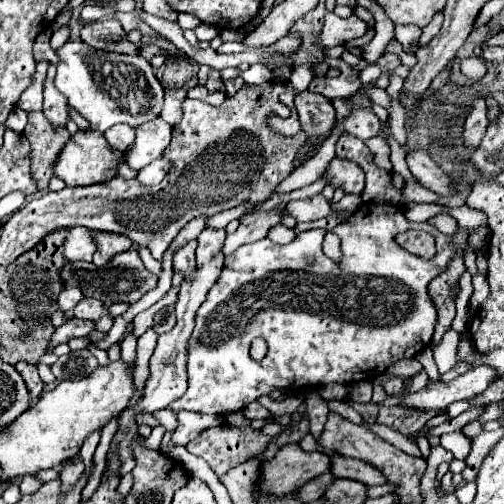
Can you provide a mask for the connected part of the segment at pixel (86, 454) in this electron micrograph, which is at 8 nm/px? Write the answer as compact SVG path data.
M98 429L98 431L95 431L94 433L92 433L92 435L90 435L90 437L85 439L80 449L79 454L81 454L83 462L85 464L86 472L89 472L91 470L91 461L93 459L96 447L99 443L100 435L101 435L101 429Z

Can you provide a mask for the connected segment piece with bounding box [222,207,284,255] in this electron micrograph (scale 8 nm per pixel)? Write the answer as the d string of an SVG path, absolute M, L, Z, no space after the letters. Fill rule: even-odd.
M278 207L278 209L272 209L272 211L260 211L260 213L244 217L240 221L240 227L226 237L222 253L230 255L244 243L254 243L258 239L264 239L268 229L272 225L280 223L280 209L284 209L284 207Z

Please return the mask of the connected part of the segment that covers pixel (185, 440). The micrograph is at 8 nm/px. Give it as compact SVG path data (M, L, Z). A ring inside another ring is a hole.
M180 411L178 413L178 427L174 431L174 443L176 445L188 445L192 439L196 439L204 429L218 425L224 421L224 417L194 413L194 411Z

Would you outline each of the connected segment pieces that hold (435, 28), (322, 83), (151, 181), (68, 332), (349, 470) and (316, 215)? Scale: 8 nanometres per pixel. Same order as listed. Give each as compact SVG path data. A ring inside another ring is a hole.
M436 13L434 19L432 19L424 29L422 29L420 45L426 45L434 35L438 35L438 31L440 31L440 27L442 27L442 19L444 19L444 15L442 15L442 13Z
M323 55L322 59L329 66L340 69L340 75L334 79L328 79L328 77L314 79L310 83L310 89L322 93L324 97L352 97L362 85L362 81L358 79L358 73L350 65L346 65L341 58Z
M158 157L158 161L152 161L150 165L140 169L136 179L140 185L158 185L168 173L168 169L170 169L170 163L164 157Z
M68 319L64 325L60 325L50 341L50 347L58 343L66 343L72 337L86 337L94 329L94 321L88 319Z
M332 457L332 469L334 475L338 477L346 477L346 479L354 479L360 481L364 485L384 485L386 477L380 473L380 469L376 469L374 465L368 465L364 461L358 459L348 459L348 457ZM368 473L372 473L372 477L368 477Z
M314 195L310 199L300 199L300 201L288 201L288 211L296 221L310 221L310 219L320 219L330 215L330 205L324 195Z

